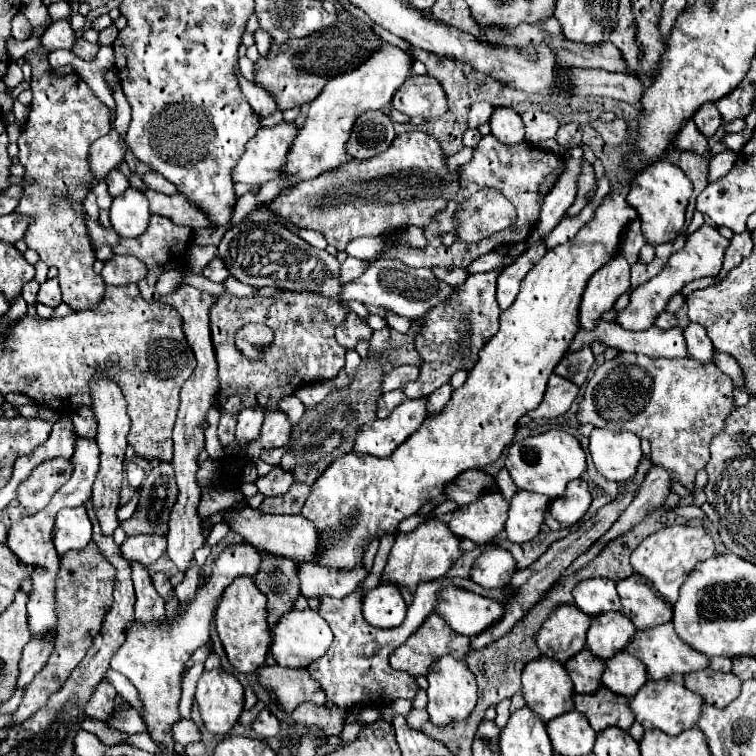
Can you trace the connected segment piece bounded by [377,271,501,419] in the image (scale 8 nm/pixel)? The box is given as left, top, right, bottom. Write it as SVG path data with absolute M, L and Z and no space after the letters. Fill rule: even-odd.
M501 271L469 275L467 281L457 287L457 291L451 299L437 305L435 309L431 309L425 315L425 323L421 325L421 331L415 339L415 347L417 347L419 355L423 357L421 375L417 381L407 383L397 391L385 393L377 403L379 405L377 417L381 417L381 419L389 417L389 413L393 413L393 409L397 405L401 405L403 401L431 395L441 385L449 383L455 371L459 371L459 369L469 371L477 363L477 359L479 359L477 353L499 331L501 309L495 299L495 281L497 281L499 273Z

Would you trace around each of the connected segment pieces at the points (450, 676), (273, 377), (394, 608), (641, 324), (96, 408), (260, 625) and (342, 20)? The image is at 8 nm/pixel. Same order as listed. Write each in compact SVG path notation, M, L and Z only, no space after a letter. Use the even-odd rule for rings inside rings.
M445 655L445 657L437 659L437 663L431 665L427 679L429 679L427 711L435 725L449 725L449 723L463 721L469 717L469 713L473 711L473 707L477 703L477 681L475 681L473 673L469 671L469 667L465 665L465 661L457 661L453 657Z
M279 291L273 297L235 297L229 293L223 293L217 297L217 301L209 309L211 317L211 339L215 347L215 357L219 365L219 409L225 411L241 411L247 407L277 407L279 401L287 395L293 395L293 391L303 385L311 383L317 379L333 379L346 363L346 353L335 339L335 327L345 320L346 309L343 301L325 301L325 297L317 297L317 293L289 293L289 291ZM247 323L265 323L267 327L273 329L273 343L271 347L259 357L257 361L249 361L243 357L243 353L235 347L235 333L247 325Z
M381 583L375 589L365 593L363 615L365 619L379 629L399 627L405 619L407 605L393 583Z
M703 225L699 227L695 233L691 233L687 237L687 245L673 253L665 265L665 269L655 275L653 279L649 279L647 283L639 285L631 299L629 299L629 305L617 313L617 319L615 323L619 323L621 327L625 329L633 329L633 331L641 331L641 329L649 329L655 321L655 317L659 313L665 311L667 307L667 301L677 295L681 291L681 287L689 281L695 281L695 279L701 279L701 277L715 277L719 271L721 271L721 265L723 265L723 255L725 255L725 249L729 247L729 239L725 239L717 227L713 225Z
M99 377L91 383L91 399L93 399L93 413L97 417L97 445L101 449L101 463L99 471L93 483L93 507L95 515L99 517L101 529L105 535L111 535L115 531L117 523L117 507L119 507L119 493L121 493L121 483L123 483L123 463L125 463L125 447L127 447L127 433L131 427L127 409L125 409L125 399L121 395L119 385L115 385L107 377Z
M237 577L225 591L215 611L215 625L219 639L225 647L225 653L231 665L241 673L253 673L259 669L269 653L271 645L271 631L265 617L265 595L257 589L251 577Z
M343 9L337 15L337 25L331 25L325 31L313 33L303 39L291 39L285 45L271 43L269 57L257 61L255 81L265 91L271 91L275 95L277 107L281 111L301 107L305 103L311 103L329 79L345 73L347 69L357 69L357 65L363 65L373 55L373 49L381 47L383 43L385 41L375 35L369 25L365 27L363 19L357 19L355 15Z

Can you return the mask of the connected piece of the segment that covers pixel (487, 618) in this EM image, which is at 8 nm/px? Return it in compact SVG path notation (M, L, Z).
M447 587L439 595L435 611L457 633L477 637L477 633L483 633L485 629L489 629L489 625L493 625L493 621L501 619L505 605L465 589Z

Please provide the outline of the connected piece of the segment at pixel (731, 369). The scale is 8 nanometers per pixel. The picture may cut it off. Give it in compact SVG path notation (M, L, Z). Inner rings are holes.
M715 351L715 353L713 353L713 357L717 357L715 365L717 365L717 367L719 367L723 373L727 373L729 377L733 377L735 387L745 389L745 387L743 387L743 375L741 375L741 367L737 365L737 361L733 361L733 357L729 357L727 353L721 353L721 351Z

